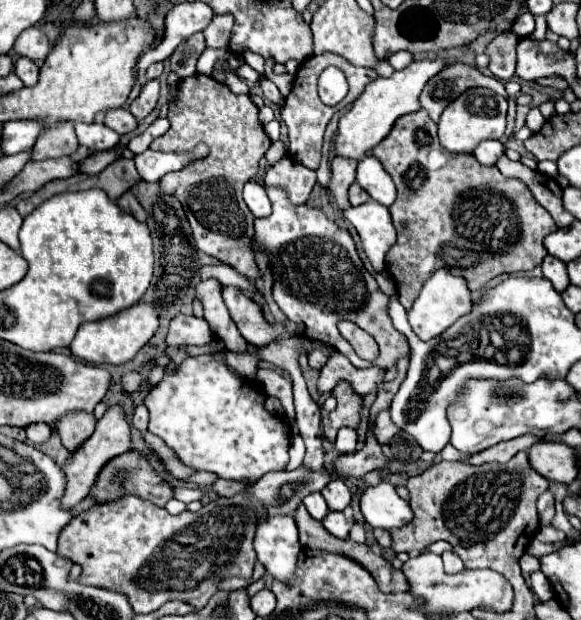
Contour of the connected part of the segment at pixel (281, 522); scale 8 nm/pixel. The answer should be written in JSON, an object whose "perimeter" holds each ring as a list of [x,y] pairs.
{"perimeter":[[[290,515],[260,517],[256,525],[254,549],[266,571],[284,583],[294,579],[296,557],[300,553],[298,527]]]}

